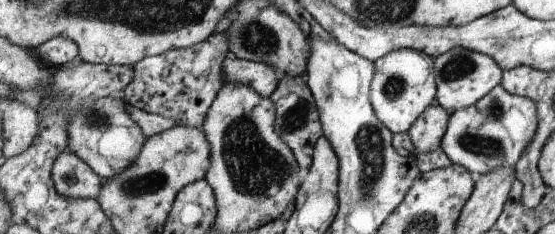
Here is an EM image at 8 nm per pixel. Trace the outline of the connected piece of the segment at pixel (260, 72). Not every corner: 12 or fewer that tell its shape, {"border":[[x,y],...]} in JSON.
{"border":[[232,53],[223,68],[226,83],[249,84],[273,96],[282,73]]}

